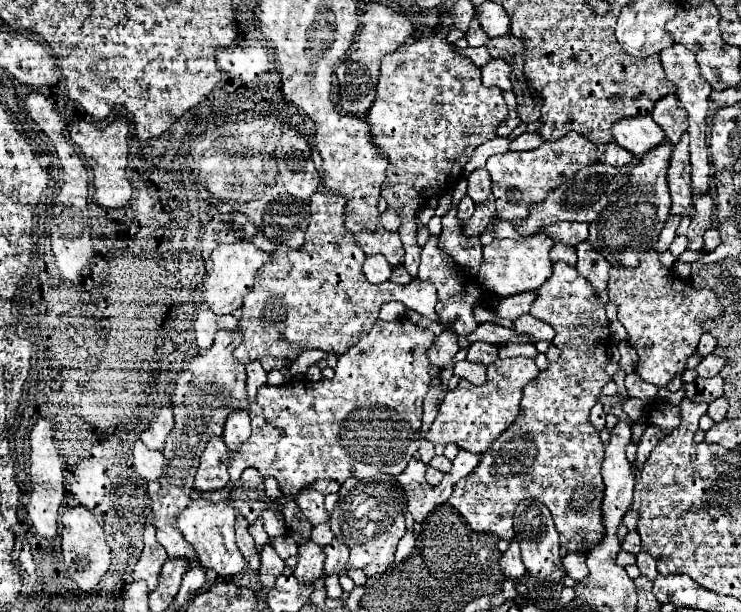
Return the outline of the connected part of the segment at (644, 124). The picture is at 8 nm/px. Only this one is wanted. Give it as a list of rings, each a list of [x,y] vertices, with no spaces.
[[[650,115],[620,119],[612,125],[612,133],[614,133],[614,141],[624,149],[628,149],[630,153],[634,153],[636,157],[642,157],[654,145],[668,141],[660,125],[654,123]]]

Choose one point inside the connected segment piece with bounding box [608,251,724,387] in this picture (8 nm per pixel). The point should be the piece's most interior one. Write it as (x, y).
(663, 314)

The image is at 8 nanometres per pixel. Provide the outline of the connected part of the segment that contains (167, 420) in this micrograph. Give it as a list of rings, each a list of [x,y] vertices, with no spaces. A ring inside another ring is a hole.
[[[158,409],[158,417],[154,417],[154,421],[146,425],[146,429],[142,429],[142,443],[148,449],[158,449],[158,451],[164,449],[166,437],[174,429],[174,425],[176,425],[174,409]]]

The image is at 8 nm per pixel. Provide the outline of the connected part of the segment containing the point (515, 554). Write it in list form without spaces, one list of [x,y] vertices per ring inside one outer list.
[[[516,539],[510,541],[510,547],[508,551],[502,555],[500,559],[500,565],[502,565],[502,573],[504,577],[508,579],[514,579],[514,581],[520,581],[526,573],[526,567],[522,563],[522,557],[520,557],[520,545]]]

